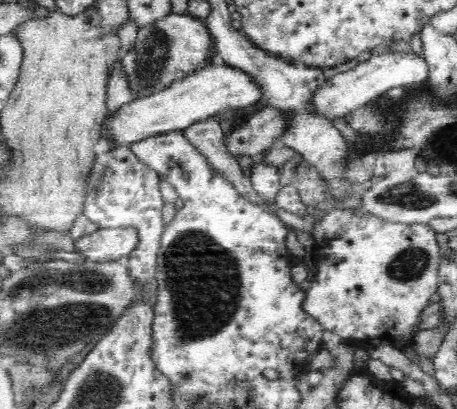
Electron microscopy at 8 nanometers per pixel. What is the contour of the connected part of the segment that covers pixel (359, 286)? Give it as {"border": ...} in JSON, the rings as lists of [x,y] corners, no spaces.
{"border":[[[333,208],[310,232],[314,238],[312,254],[318,273],[305,296],[304,309],[324,330],[333,332],[352,345],[370,352],[378,345],[392,345],[399,350],[412,346],[417,333],[420,313],[438,290],[441,262],[436,233],[425,222],[394,222],[357,211]]]}

